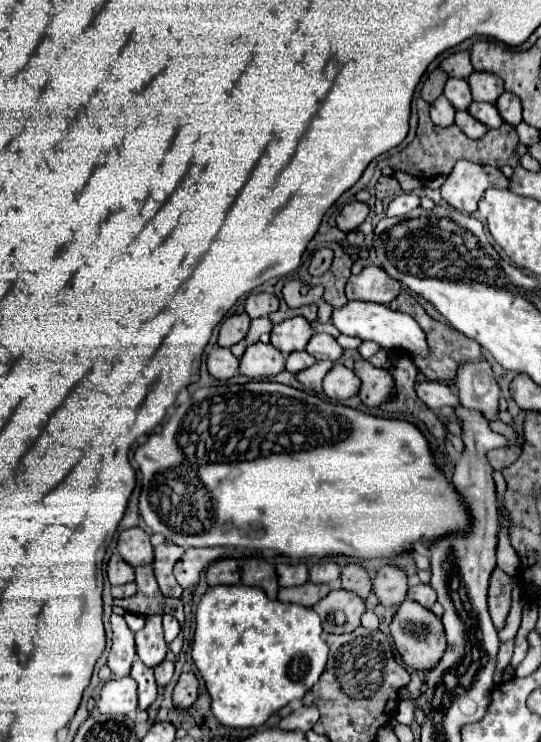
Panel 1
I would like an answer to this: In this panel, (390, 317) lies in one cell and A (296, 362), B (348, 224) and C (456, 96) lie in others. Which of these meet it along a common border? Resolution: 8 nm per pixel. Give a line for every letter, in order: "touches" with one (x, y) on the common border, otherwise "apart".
A: apart
B: apart
C: apart

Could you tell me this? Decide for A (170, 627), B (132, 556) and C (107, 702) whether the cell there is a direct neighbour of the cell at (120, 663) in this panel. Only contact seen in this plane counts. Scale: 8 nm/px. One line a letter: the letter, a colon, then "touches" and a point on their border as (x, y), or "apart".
A: apart
B: apart
C: touches (120, 677)

